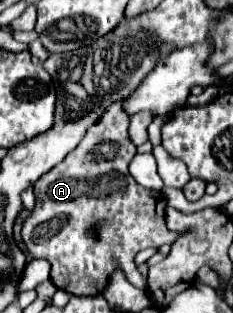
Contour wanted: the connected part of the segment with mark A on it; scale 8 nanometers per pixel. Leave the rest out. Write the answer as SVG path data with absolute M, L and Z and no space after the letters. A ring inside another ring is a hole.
M114 101L108 105L96 125L92 125L78 147L64 157L60 165L56 165L50 173L46 173L36 185L36 209L26 219L22 227L22 239L28 251L34 257L44 257L52 263L52 283L68 291L70 295L98 295L108 285L108 277L112 267L122 267L128 281L146 291L148 281L140 275L134 257L148 247L160 247L172 243L178 233L172 233L164 223L164 195L160 191L146 189L134 181L128 173L128 165L136 155L136 145L128 137L130 119L122 111L122 101ZM92 225L100 225L98 235L88 235L86 229Z

